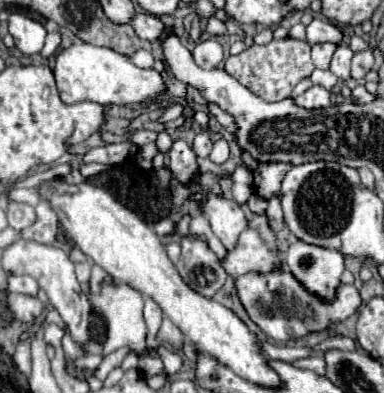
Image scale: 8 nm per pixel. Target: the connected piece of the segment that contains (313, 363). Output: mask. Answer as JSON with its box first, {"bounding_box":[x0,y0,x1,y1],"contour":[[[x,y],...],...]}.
{"bounding_box":[294,358,326,376],"contour":[[[304,358],[304,360],[294,362],[294,366],[298,366],[298,368],[308,368],[308,370],[312,370],[312,372],[320,374],[320,376],[326,374],[326,362],[324,362],[322,358]]]}

